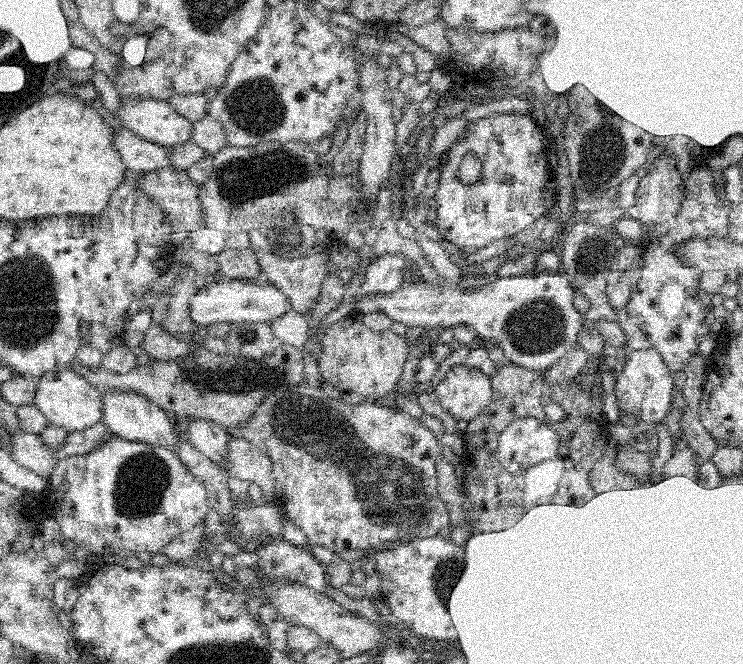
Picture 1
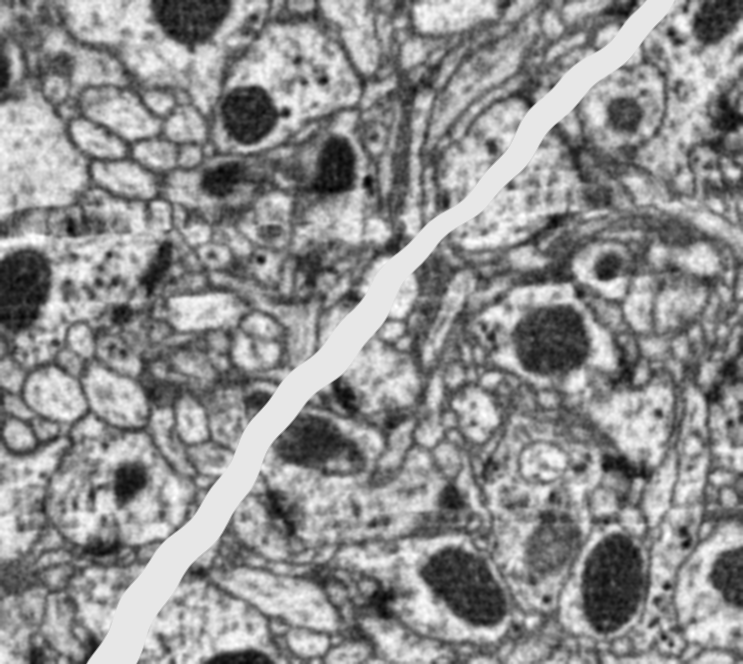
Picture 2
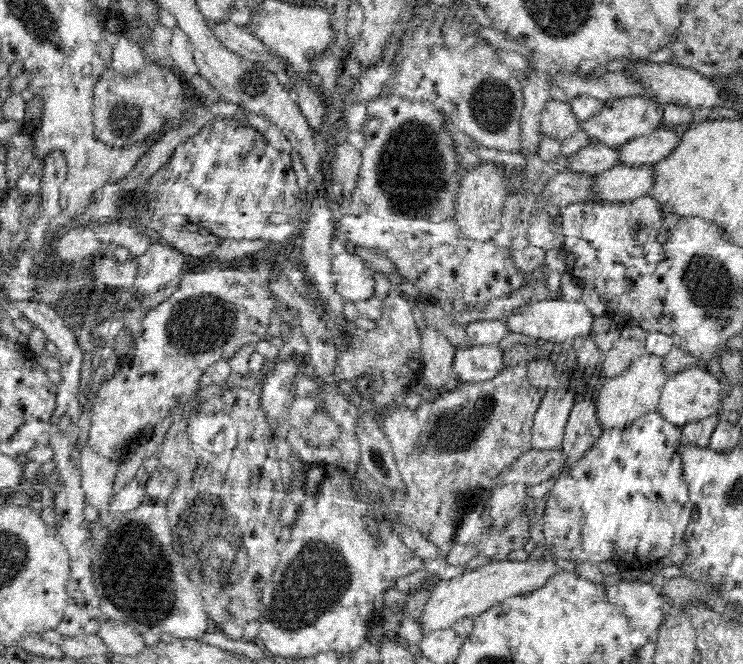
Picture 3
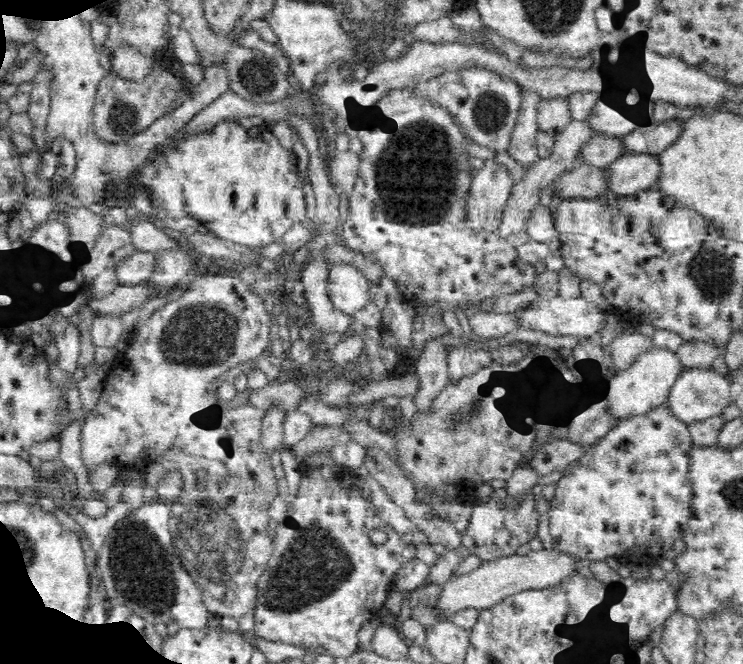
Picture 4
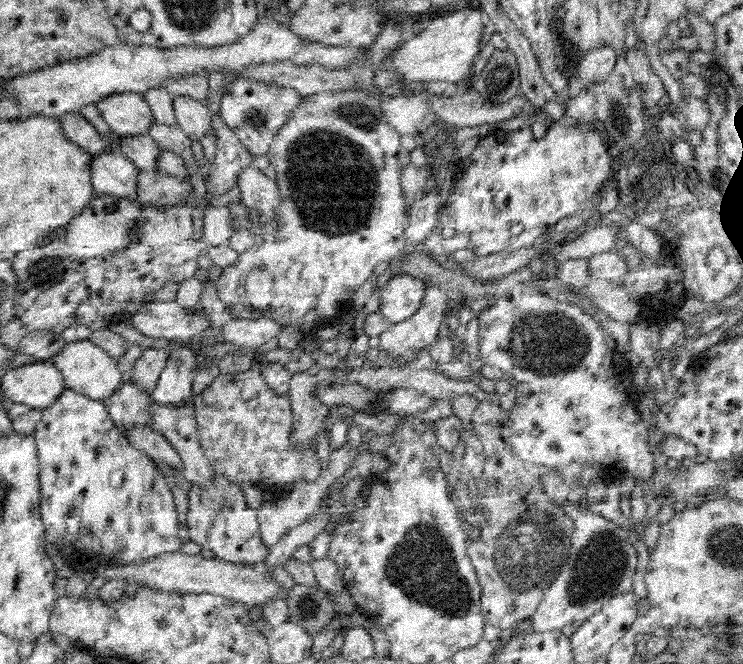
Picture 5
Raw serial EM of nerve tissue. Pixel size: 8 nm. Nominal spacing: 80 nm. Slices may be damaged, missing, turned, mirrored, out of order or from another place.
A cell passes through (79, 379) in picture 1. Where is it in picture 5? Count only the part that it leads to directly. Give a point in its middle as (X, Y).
(37, 383)

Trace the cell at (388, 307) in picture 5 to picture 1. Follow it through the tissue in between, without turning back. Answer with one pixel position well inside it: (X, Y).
(386, 274)

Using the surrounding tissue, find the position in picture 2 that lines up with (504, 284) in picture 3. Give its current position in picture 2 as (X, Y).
(232, 278)

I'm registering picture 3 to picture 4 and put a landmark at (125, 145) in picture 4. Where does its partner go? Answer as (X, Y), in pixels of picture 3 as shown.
(121, 152)

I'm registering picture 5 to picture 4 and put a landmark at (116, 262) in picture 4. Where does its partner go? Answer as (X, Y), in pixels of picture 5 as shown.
(641, 261)

